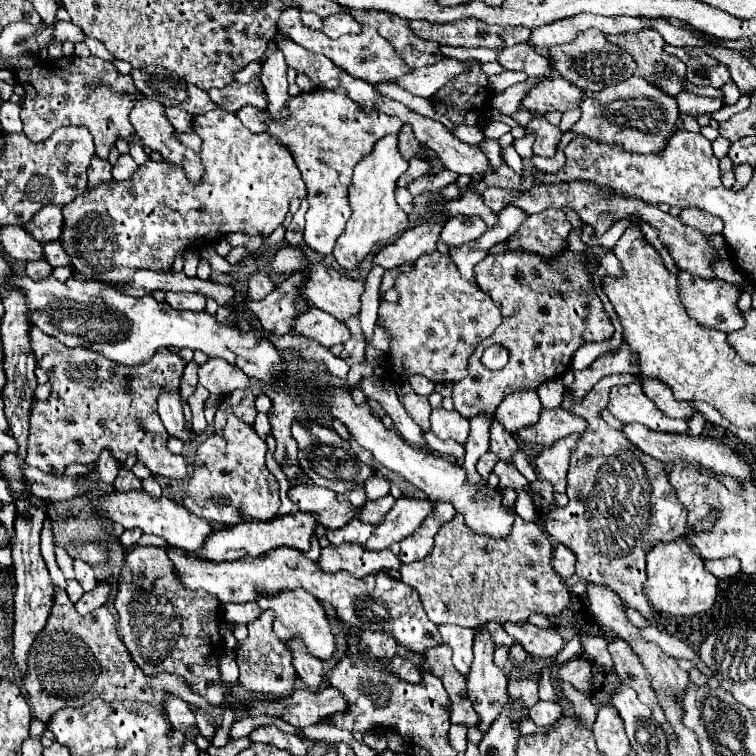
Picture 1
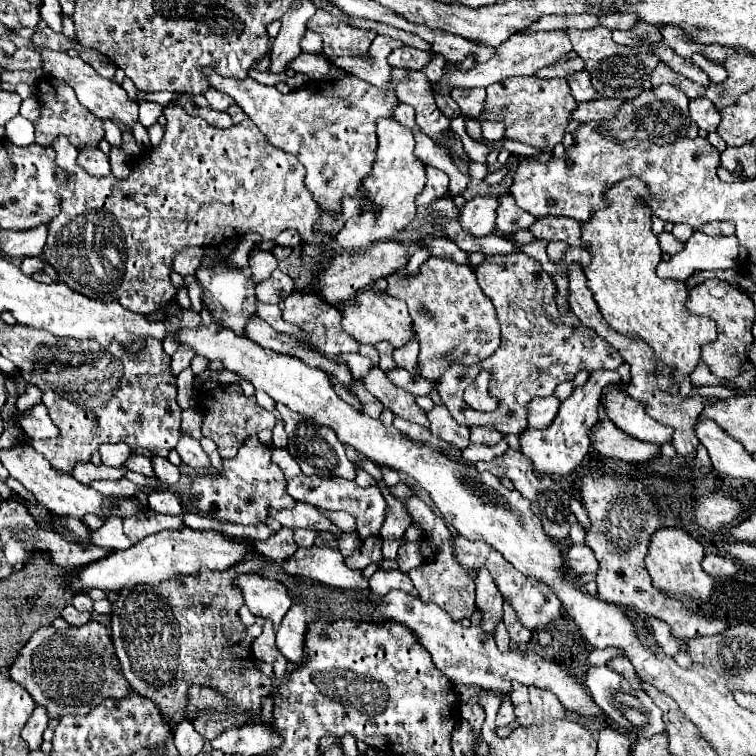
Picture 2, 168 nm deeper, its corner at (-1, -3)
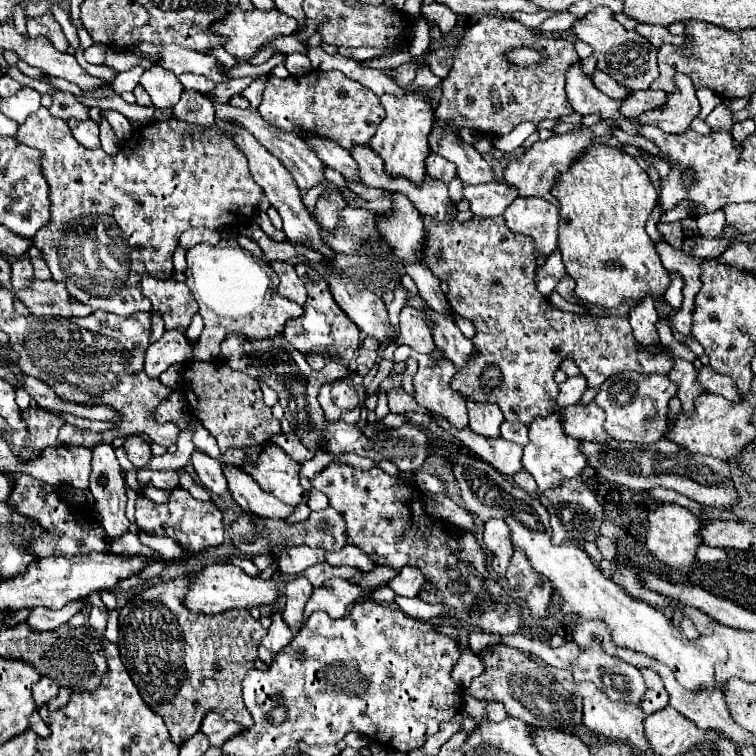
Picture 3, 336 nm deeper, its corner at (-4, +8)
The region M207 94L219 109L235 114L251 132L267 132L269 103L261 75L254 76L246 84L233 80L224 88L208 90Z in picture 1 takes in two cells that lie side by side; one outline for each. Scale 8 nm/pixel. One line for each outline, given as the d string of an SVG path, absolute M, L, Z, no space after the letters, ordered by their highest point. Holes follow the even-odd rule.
M254 76L246 84L232 81L224 88L214 88L207 91L208 97L219 109L236 114L240 109L247 106L255 106L259 110L267 111L268 96L260 76Z
M247 106L240 109L235 115L248 130L255 132L255 134L268 130L269 115L265 110L259 110L255 106Z

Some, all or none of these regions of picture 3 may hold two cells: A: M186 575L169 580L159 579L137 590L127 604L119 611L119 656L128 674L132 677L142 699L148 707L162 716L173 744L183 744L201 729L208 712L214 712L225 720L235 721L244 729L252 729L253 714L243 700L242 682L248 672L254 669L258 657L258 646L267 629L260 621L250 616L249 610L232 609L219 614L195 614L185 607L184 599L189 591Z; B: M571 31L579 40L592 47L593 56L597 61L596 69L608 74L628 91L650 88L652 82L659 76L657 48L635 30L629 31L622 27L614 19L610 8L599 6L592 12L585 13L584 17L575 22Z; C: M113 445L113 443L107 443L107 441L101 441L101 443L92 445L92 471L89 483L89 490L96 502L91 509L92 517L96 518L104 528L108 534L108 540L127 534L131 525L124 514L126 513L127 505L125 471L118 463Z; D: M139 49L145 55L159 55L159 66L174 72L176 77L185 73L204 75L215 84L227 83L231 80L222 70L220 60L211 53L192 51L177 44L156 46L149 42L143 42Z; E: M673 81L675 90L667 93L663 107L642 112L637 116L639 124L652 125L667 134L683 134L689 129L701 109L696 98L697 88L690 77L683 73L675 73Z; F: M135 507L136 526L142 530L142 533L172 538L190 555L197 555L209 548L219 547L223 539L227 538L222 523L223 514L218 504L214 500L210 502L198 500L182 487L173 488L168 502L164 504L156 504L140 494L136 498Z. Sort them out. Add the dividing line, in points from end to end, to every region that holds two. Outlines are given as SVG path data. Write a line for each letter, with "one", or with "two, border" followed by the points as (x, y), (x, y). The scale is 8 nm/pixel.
A: one
B: one
C: one
D: one
E: one
F: one

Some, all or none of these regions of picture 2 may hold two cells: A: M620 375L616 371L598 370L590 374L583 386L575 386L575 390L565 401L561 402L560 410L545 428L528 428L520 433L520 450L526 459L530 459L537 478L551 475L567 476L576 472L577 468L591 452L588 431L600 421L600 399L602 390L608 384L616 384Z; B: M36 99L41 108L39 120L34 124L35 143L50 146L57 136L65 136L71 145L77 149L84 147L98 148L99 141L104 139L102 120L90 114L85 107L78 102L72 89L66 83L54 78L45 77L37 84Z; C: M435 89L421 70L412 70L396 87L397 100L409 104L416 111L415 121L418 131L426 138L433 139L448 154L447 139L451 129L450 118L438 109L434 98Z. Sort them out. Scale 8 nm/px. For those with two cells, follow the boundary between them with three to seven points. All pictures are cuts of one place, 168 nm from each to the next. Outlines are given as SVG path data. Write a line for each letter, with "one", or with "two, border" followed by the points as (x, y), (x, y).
A: one
B: one
C: one

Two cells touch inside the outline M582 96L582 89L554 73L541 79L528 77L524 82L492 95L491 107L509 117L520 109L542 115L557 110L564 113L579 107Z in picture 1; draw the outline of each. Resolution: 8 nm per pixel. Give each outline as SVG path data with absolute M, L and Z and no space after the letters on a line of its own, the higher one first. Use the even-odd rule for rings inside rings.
M554 73L538 79L520 100L520 108L542 115L557 110L564 113L566 110L579 107L582 96L582 89Z
M527 78L524 82L516 83L511 87L505 89L505 91L499 93L498 95L492 95L491 107L497 109L500 113L511 117L511 114L515 114L520 110L520 100L524 98L524 94L534 84L538 82L538 78Z

